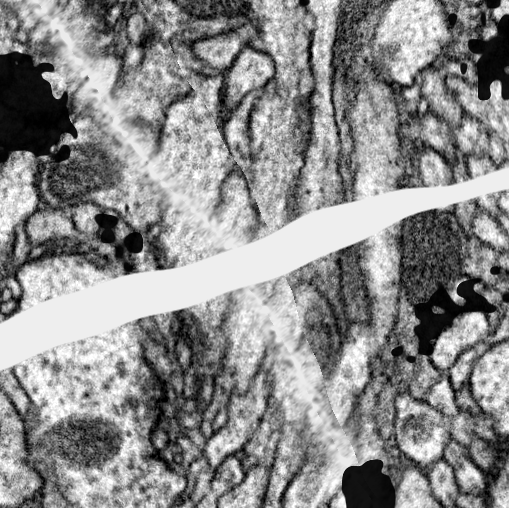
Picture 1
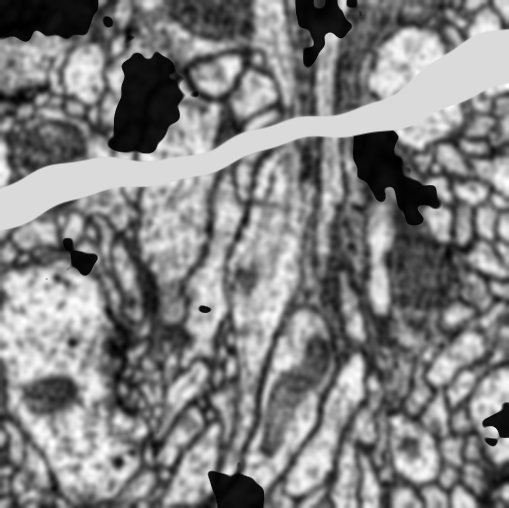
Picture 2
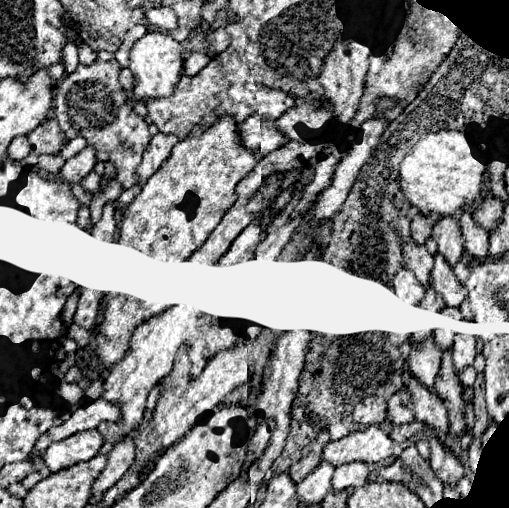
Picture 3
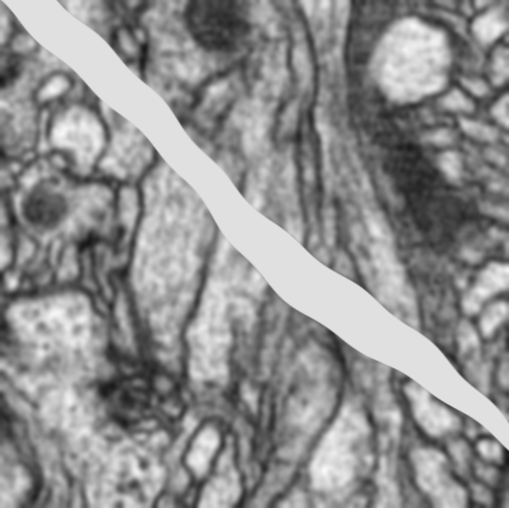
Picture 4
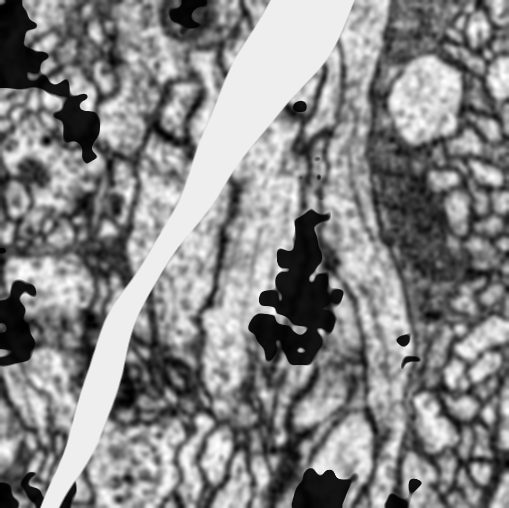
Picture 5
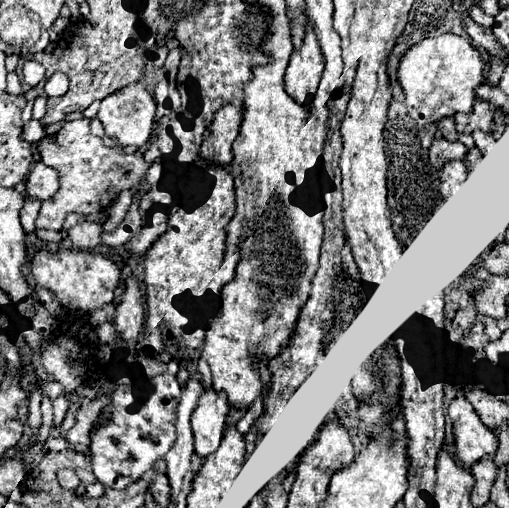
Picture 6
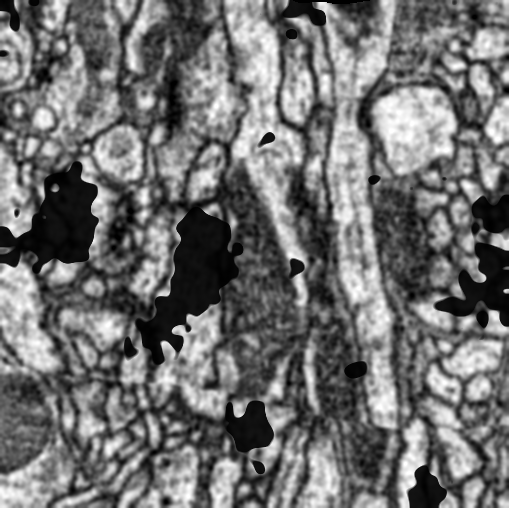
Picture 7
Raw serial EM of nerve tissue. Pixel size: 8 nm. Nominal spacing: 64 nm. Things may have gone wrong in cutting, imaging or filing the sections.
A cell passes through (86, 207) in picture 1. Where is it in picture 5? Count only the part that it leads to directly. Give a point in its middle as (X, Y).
(64, 236)

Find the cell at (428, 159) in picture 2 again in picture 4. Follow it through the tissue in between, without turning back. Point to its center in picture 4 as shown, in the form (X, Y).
(428, 115)

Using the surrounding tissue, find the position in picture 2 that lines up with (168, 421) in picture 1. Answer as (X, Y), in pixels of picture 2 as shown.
(132, 368)

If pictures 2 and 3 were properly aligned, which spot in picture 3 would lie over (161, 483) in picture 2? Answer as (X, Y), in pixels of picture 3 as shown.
(39, 476)

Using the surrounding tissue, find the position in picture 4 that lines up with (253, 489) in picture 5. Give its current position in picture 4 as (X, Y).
(244, 485)

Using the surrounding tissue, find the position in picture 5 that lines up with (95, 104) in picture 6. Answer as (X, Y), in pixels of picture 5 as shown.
(35, 96)

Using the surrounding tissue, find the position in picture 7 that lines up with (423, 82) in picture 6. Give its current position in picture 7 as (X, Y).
(405, 132)

